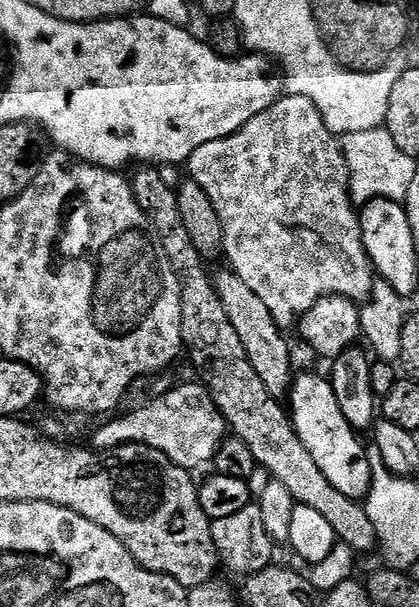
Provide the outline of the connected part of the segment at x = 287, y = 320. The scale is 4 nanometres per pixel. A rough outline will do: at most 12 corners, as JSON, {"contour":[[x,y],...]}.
{"contour":[[285,94],[194,149],[281,329],[371,296],[347,157]]}

